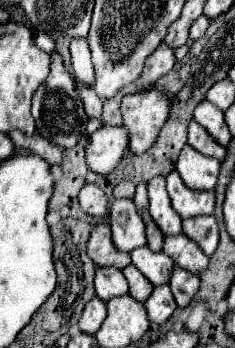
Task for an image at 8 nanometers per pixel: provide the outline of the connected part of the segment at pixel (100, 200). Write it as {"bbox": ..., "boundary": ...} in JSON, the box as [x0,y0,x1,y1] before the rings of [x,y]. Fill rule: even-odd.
{"bbox":[79,183,109,217],"boundary":[[[85,183],[79,191],[79,203],[85,213],[95,217],[107,217],[109,215],[109,199],[103,193],[103,189],[95,183]]]}

